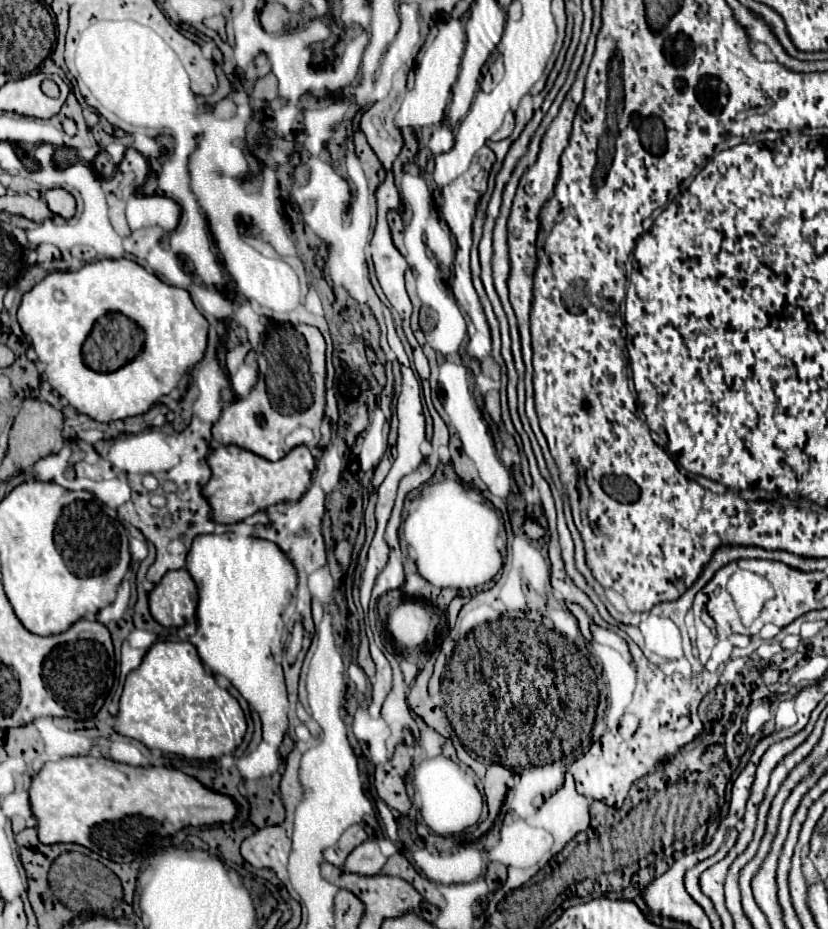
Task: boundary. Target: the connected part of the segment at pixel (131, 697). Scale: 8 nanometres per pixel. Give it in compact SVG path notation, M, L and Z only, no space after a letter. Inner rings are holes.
M162 641L152 645L146 653L146 659L142 661L142 667L126 677L114 729L126 737L142 741L150 749L176 753L188 759L218 759L232 753L242 743L246 733L246 717L238 701L228 691L220 689L214 677L206 673L204 665L196 657L194 647L188 641Z

